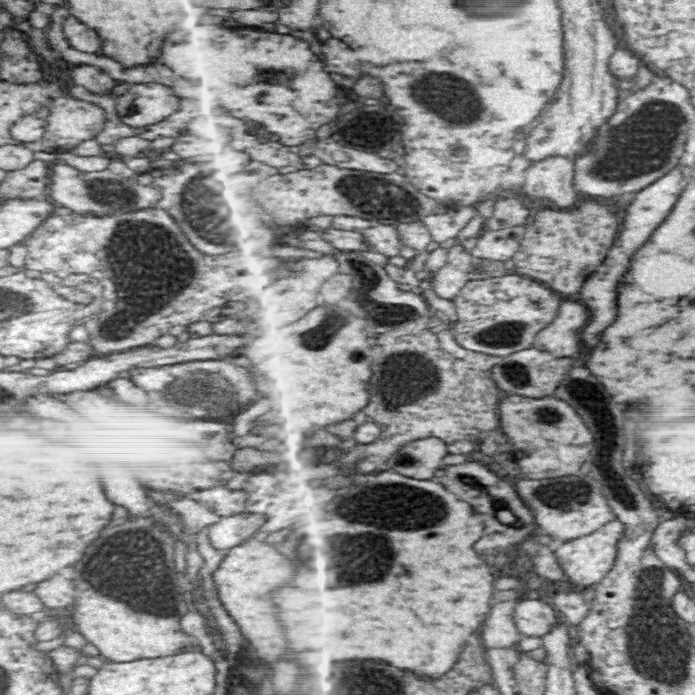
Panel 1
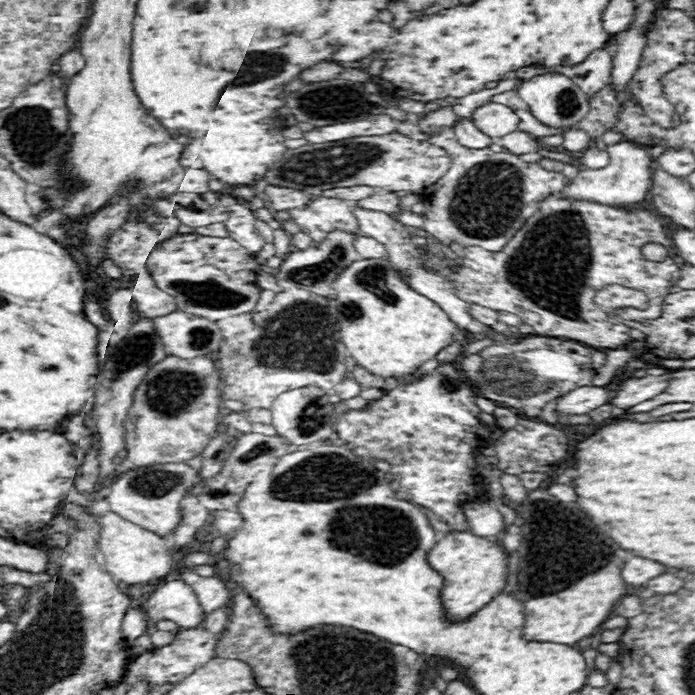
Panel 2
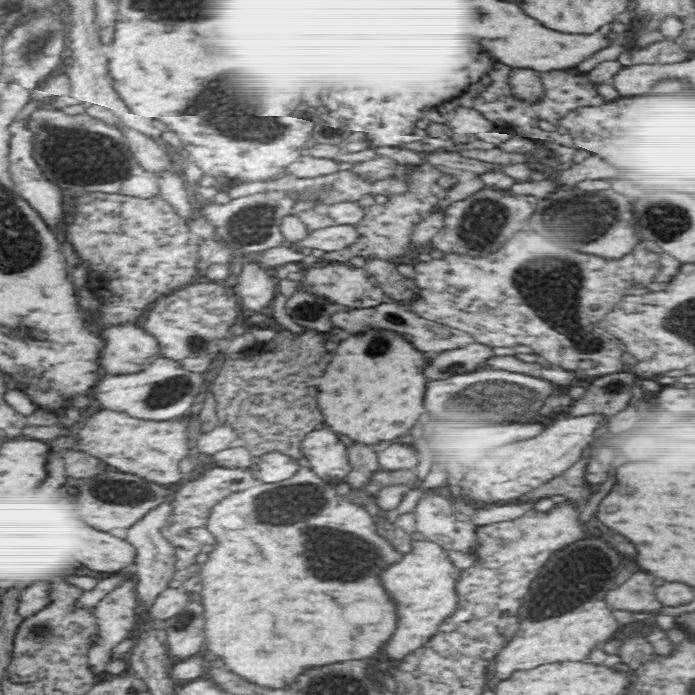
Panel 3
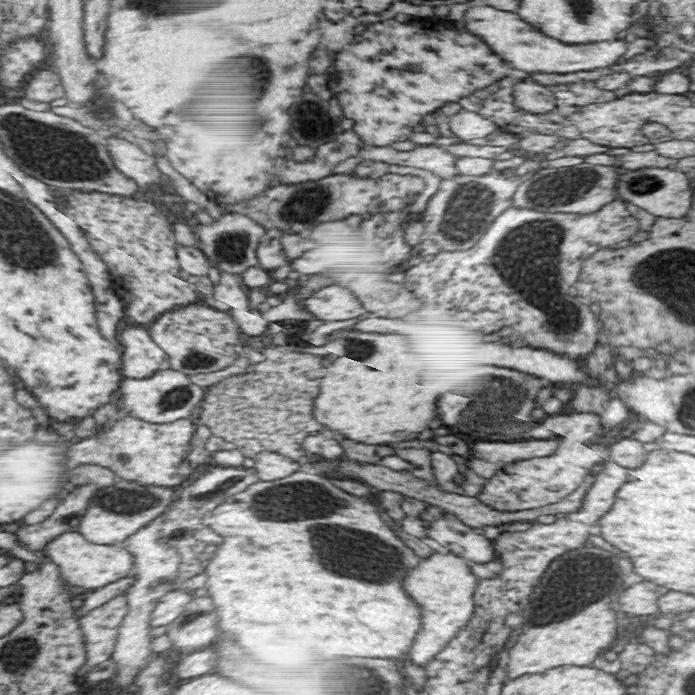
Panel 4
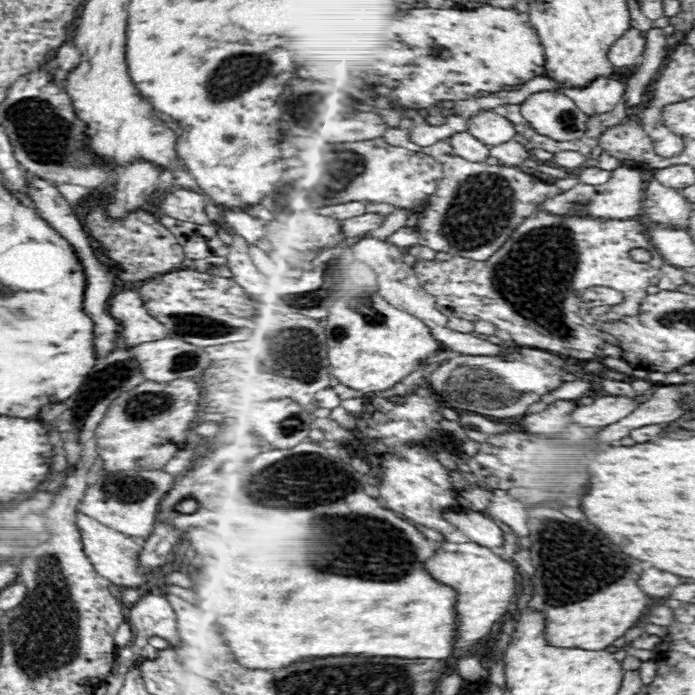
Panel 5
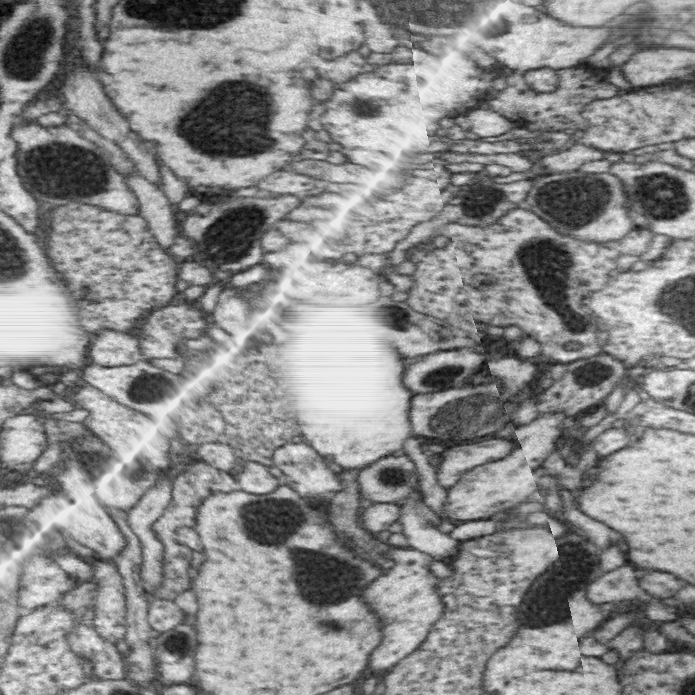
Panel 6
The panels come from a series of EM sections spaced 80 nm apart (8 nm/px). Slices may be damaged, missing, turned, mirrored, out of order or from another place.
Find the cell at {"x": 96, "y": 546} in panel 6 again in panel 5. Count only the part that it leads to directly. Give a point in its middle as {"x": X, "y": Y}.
{"x": 115, "y": 556}

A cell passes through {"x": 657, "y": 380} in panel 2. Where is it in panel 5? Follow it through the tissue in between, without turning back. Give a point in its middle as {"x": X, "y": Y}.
{"x": 608, "y": 409}

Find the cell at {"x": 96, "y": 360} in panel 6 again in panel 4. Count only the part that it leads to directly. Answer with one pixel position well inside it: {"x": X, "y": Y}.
{"x": 139, "y": 357}

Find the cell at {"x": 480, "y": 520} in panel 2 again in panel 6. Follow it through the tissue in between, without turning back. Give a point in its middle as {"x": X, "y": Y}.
{"x": 394, "y": 481}

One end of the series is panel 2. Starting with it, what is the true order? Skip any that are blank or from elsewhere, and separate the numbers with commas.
2, 5, 1, 4, 3, 6

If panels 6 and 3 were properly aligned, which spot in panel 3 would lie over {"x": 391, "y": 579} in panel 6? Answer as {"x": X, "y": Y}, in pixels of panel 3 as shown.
{"x": 397, "y": 567}

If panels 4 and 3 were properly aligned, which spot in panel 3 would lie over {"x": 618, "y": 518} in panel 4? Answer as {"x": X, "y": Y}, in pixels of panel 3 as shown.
{"x": 614, "y": 499}

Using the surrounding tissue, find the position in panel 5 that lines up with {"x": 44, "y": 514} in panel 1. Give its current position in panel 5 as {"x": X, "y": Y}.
{"x": 658, "y": 512}

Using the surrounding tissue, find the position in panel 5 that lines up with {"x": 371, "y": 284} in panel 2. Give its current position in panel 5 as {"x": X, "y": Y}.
{"x": 364, "y": 305}

